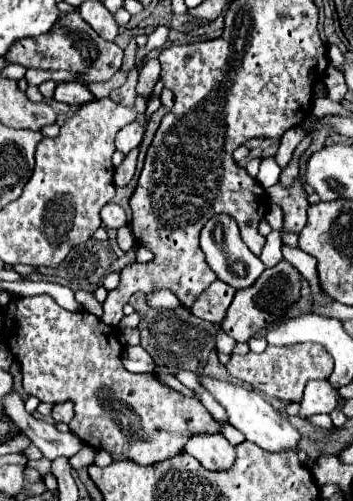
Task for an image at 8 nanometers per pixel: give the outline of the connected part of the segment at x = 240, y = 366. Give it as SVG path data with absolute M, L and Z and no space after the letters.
M297 343L297 345L285 345L285 347L273 347L267 345L263 353L249 351L247 355L231 355L229 363L225 365L227 373L253 389L275 397L285 403L301 403L303 389L307 383L273 383L283 379L327 379L333 373L333 357L317 343Z

